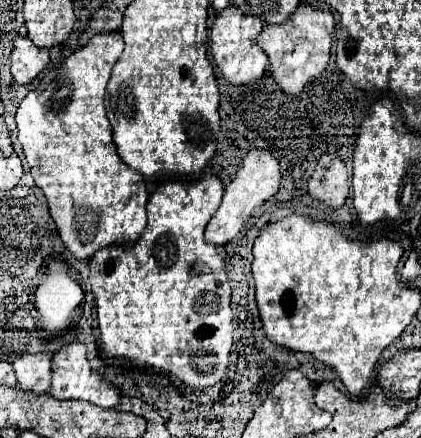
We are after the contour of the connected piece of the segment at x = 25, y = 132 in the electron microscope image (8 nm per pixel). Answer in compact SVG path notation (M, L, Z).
M120 33L92 37L92 41L74 51L66 59L66 63L46 73L40 81L40 87L28 93L16 111L18 141L24 147L24 155L30 165L34 183L42 189L42 193L48 199L50 215L58 227L60 239L76 259L86 261L96 251L106 249L110 245L136 243L136 239L140 239L142 231L146 229L148 191L144 179L120 161L112 141L112 127L104 109L104 93L112 73L112 65L116 65L122 51L124 41Z

